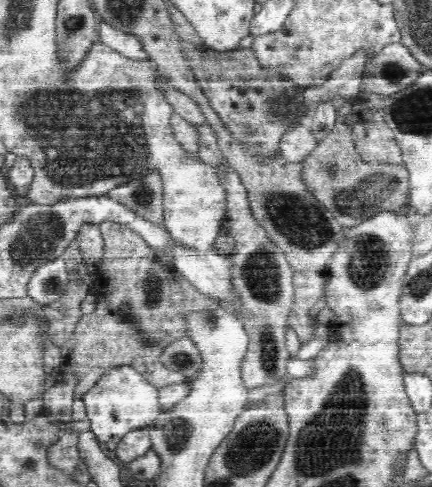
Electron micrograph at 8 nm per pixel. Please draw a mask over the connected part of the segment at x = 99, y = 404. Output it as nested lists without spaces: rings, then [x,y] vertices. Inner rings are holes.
[[[116,367],[104,374],[81,398],[87,410],[90,430],[96,438],[106,442],[120,442],[120,439],[133,430],[149,427],[160,414],[159,389],[152,386],[132,367]]]

